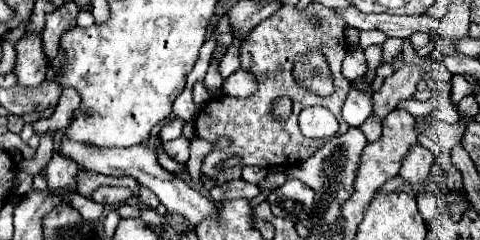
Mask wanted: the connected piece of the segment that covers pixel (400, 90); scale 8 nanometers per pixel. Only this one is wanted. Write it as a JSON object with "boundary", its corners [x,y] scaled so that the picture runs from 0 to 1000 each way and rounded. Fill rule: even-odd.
{"boundary":[[[848,267],[819,300],[819,317],[802,325],[794,375],[777,383],[777,467],[798,500],[815,458],[823,458],[831,417],[860,408],[869,383],[869,342],[881,325],[877,275]]]}

